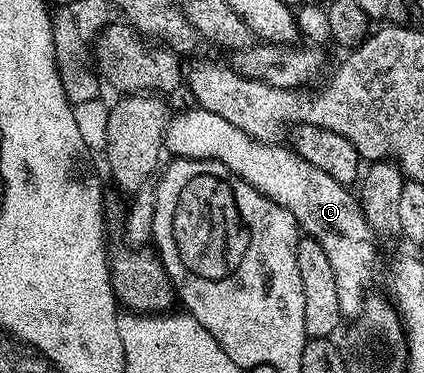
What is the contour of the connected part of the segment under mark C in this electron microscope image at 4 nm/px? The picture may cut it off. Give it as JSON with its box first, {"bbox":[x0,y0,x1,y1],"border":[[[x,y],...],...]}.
{"bbox":[164,106,377,317],"border":[[[188,106],[171,117],[164,137],[165,149],[181,160],[217,160],[254,190],[294,214],[305,237],[316,240],[326,250],[334,270],[341,317],[359,317],[364,304],[364,287],[376,276],[377,233],[366,222],[359,199],[345,185],[334,182],[326,170],[310,166],[306,158],[280,142],[265,142],[238,130],[234,122],[218,118],[210,110]]]}

